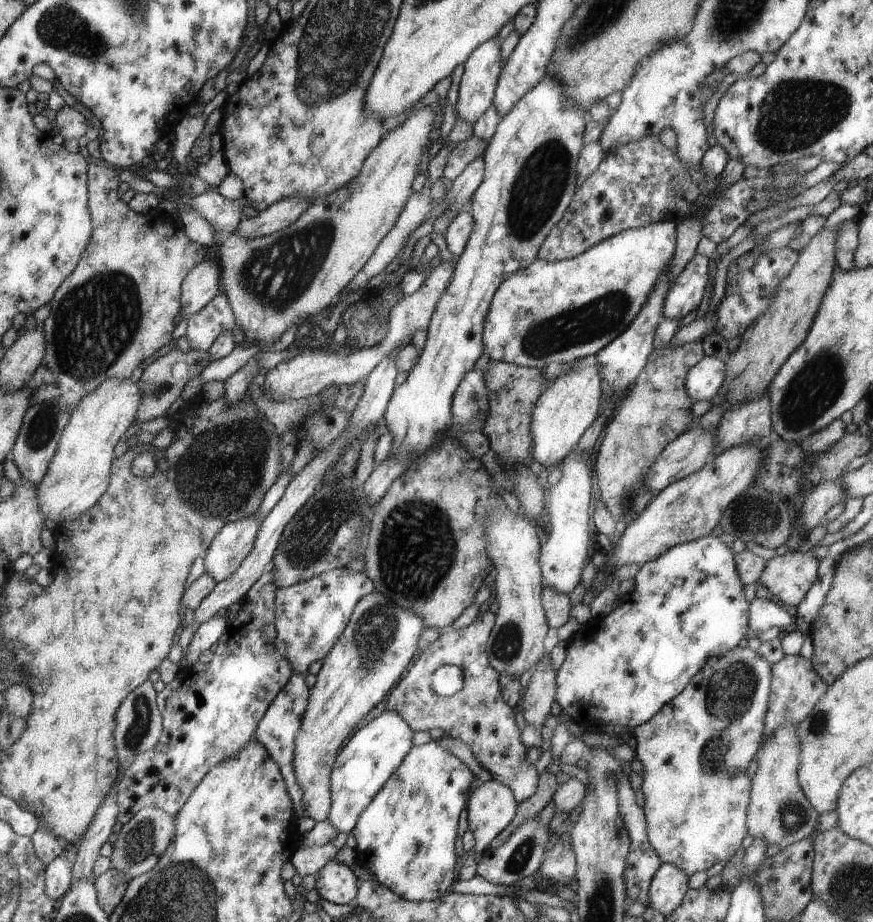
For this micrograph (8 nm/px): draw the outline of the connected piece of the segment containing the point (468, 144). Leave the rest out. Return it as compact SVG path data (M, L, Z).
M474 135L457 144L448 156L442 177L448 178L448 180L456 180L468 164L483 156L486 147L486 142Z

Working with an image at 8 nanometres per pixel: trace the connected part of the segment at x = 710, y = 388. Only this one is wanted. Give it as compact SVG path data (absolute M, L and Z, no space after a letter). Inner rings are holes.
M705 356L686 374L686 394L689 394L694 402L704 399L712 401L722 389L725 379L726 362Z

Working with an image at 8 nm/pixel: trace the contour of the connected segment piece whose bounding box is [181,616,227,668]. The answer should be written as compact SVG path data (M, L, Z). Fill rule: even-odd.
M225 616L212 617L205 623L201 623L200 627L194 633L188 649L186 649L185 663L181 668L192 668L194 664L199 663L199 656L205 650L211 648L212 644L216 644L227 627Z

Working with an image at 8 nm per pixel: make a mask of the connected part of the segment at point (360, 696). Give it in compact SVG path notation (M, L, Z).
M376 591L372 592L358 602L345 632L341 634L340 640L333 646L328 656L322 660L322 668L316 675L316 683L310 690L308 706L302 716L301 730L294 742L293 763L294 774L297 775L298 784L302 787L306 814L316 822L325 821L329 817L330 809L333 808L332 772L338 753L344 748L348 738L354 734L362 716L366 716L370 708L382 702L384 696L396 686L396 682L406 672L408 664L416 656L418 638L424 630L424 623L418 614L380 598L380 594L376 594Z

